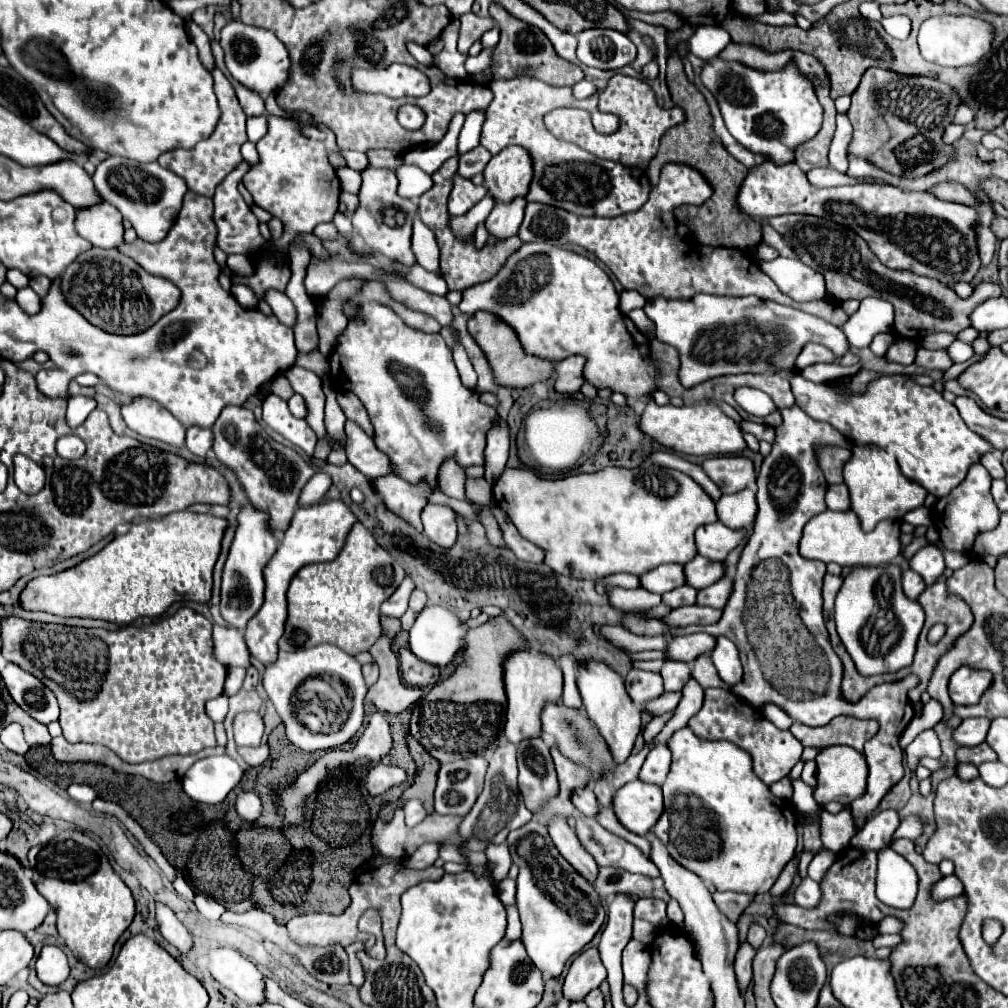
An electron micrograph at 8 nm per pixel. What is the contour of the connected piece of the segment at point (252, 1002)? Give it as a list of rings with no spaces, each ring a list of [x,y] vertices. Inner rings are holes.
[[[217,948],[209,952],[211,960],[211,974],[229,990],[233,990],[243,1002],[249,1006],[257,1006],[267,1002],[265,1000],[265,988],[263,988],[263,974],[257,970],[257,966],[243,958],[239,952],[231,956],[231,948]]]

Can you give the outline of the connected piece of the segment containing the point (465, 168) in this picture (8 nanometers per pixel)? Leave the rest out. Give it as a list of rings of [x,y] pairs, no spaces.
[[[477,146],[477,148],[473,148],[471,152],[467,152],[467,154],[463,154],[459,158],[457,174],[463,176],[463,178],[473,178],[475,174],[485,170],[489,160],[491,160],[491,152],[487,148],[483,148],[483,146]]]

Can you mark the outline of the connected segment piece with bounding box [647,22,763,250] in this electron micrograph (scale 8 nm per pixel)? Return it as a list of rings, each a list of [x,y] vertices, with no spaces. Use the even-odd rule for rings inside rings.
[[[687,22],[675,30],[675,32],[667,32],[667,44],[671,48],[669,54],[669,62],[667,62],[667,88],[671,92],[671,100],[675,106],[679,106],[685,112],[685,122],[669,128],[663,138],[661,138],[661,146],[659,152],[655,154],[655,158],[649,162],[647,166],[647,176],[651,180],[651,184],[657,184],[659,180],[659,172],[663,168],[663,164],[667,162],[681,162],[681,164],[691,164],[693,168],[699,168],[705,178],[709,180],[709,184],[715,188],[715,194],[699,208],[677,208],[675,216],[679,220],[679,224],[687,226],[691,230],[693,236],[697,236],[697,242],[701,244],[713,244],[713,246],[733,246],[733,248],[755,248],[761,242],[761,228],[763,224],[755,218],[745,216],[739,206],[737,206],[737,192],[741,188],[741,182],[745,180],[749,168],[743,166],[739,160],[735,160],[721,144],[721,140],[715,136],[713,132],[713,116],[711,110],[703,98],[703,94],[695,88],[695,84],[691,84],[685,76],[683,70],[683,62],[677,56],[675,48],[681,40],[688,40],[691,34],[695,32],[695,26],[690,26]]]

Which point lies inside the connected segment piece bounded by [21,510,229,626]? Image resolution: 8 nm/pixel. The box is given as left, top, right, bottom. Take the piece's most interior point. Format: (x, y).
(158, 562)

